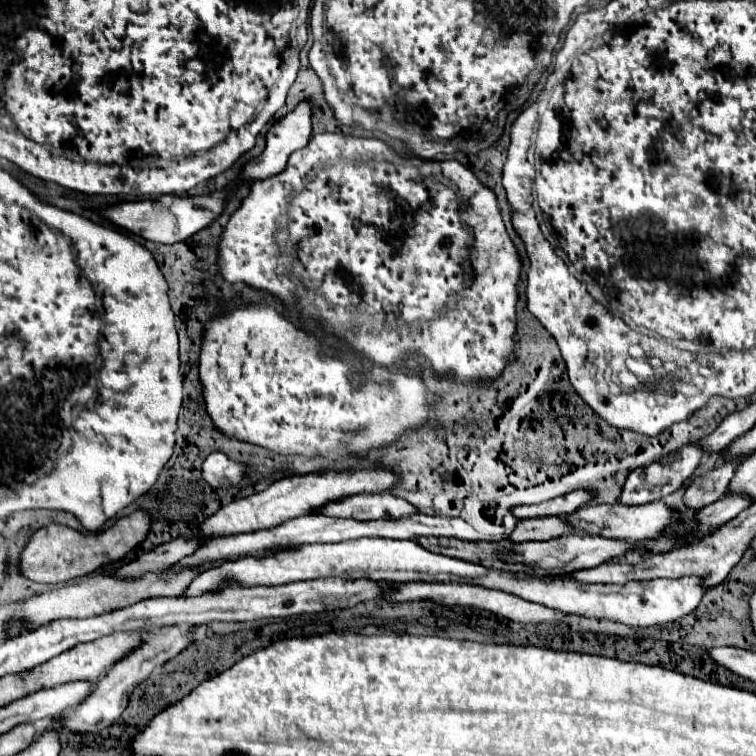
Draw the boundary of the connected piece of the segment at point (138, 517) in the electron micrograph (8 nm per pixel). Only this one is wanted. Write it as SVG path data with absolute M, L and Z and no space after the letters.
M134 511L126 517L120 517L112 527L98 533L80 533L62 523L50 523L38 529L26 549L20 555L22 575L36 583L62 583L76 577L84 577L94 573L96 569L122 561L128 553L132 553L148 535L152 527L152 515L146 511Z

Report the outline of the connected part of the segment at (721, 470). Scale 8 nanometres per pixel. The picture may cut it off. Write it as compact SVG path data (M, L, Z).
M738 459L726 461L718 467L714 467L712 471L694 477L692 483L686 487L686 493L684 493L684 499L682 499L684 505L698 511L698 509L722 499L738 463L740 463Z

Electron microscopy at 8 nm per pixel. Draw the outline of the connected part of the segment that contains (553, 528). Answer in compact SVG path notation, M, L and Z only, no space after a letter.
M540 517L540 519L518 521L514 533L508 539L514 541L514 537L538 537L538 539L516 539L516 541L546 541L566 533L572 533L572 529L564 523L562 517Z

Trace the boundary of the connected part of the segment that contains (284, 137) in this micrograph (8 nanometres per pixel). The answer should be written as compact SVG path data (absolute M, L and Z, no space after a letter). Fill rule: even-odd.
M304 99L304 101L300 101L300 103L296 105L294 111L286 113L282 119L278 119L278 121L270 127L270 133L266 135L266 149L262 151L260 157L250 159L250 161L244 165L244 173L242 173L240 177L246 179L246 181L256 181L256 179L272 177L272 175L284 171L290 153L306 147L308 141L310 141L310 135L312 135L312 101L310 101L310 99Z

